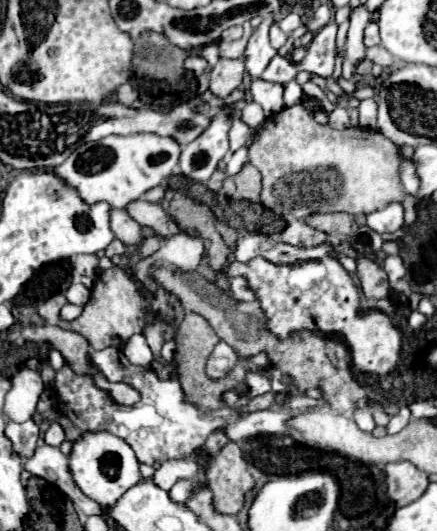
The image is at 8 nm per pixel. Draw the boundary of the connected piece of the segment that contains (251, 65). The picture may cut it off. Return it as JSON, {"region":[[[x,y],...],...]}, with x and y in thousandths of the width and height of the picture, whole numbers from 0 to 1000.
{"region":[[[604,36],[568,77],[558,107],[563,107],[563,134],[572,145],[590,145],[609,130],[618,111],[632,104],[632,92],[613,77],[618,47],[622,47],[622,40]]]}

